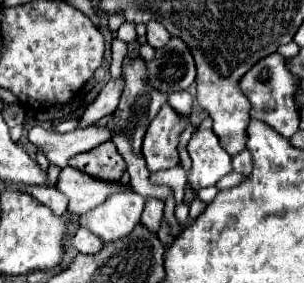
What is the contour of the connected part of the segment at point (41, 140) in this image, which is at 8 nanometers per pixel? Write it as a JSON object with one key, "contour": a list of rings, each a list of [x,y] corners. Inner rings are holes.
{"contour":[[[39,125],[29,129],[29,141],[35,147],[41,147],[49,163],[67,167],[67,161],[79,153],[95,149],[103,141],[111,139],[111,131],[101,125],[89,125],[89,129],[75,129],[71,133],[55,133]]]}

